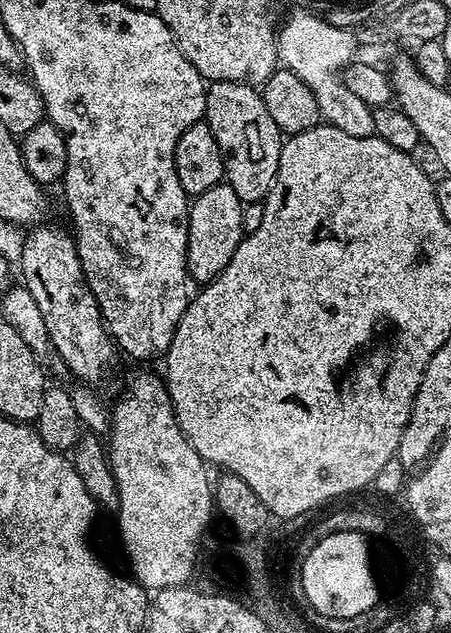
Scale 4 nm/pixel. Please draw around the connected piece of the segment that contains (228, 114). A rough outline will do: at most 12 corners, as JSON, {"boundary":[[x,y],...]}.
{"boundary":[[247,82],[208,86],[204,118],[223,181],[263,203],[282,135]]}

